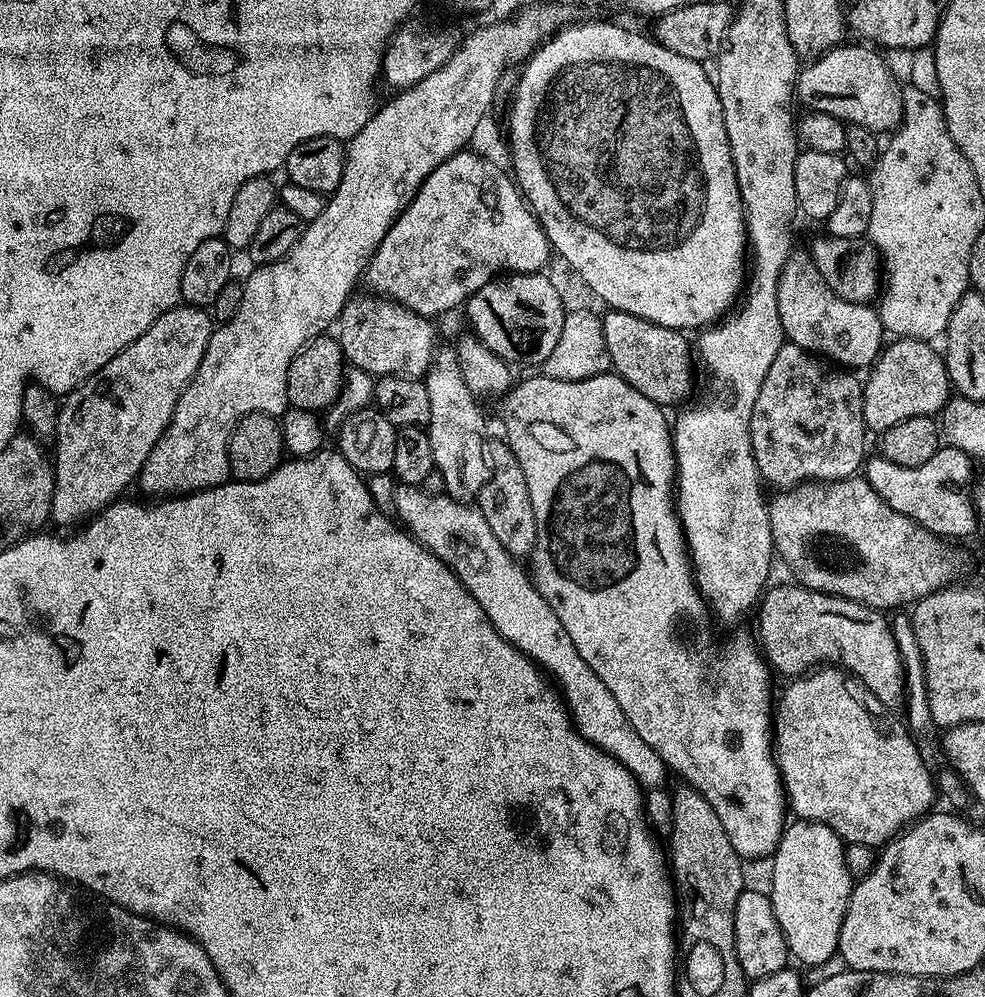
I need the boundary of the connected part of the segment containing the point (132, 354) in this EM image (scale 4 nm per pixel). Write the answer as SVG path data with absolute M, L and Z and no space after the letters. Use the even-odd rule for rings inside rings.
M174 307L158 317L142 338L134 338L102 370L63 397L54 437L53 525L87 521L137 483L150 450L174 414L181 390L194 378L206 354L213 331L213 317L205 309Z

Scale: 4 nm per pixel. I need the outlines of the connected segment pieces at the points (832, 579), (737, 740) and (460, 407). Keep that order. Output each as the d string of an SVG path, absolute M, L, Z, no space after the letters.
M859 475L846 480L831 482L809 482L794 490L780 490L768 504L768 518L772 531L772 546L777 557L788 563L795 579L805 588L816 592L829 592L831 596L845 596L868 608L889 610L899 604L915 605L917 600L946 588L953 583L952 571L956 560L948 553L943 539L927 532L920 524L898 514L878 494L867 480Z
M611 371L578 382L566 382L537 374L521 384L520 381L513 383L502 403L505 432L503 435L522 466L522 474L526 474L526 490L530 490L530 506L536 519L536 545L530 553L530 577L538 594L546 600L550 610L558 614L558 622L566 626L566 634L570 634L574 650L578 650L578 654L586 658L586 666L590 666L590 670L594 670L594 674L598 674L598 678L606 682L606 690L614 694L618 706L622 706L622 714L626 714L630 726L638 730L642 742L646 742L646 746L650 746L650 750L654 750L654 754L664 760L665 769L669 773L677 772L687 787L697 788L706 798L706 802L714 806L714 814L718 814L722 830L726 830L726 838L730 838L730 846L734 846L741 861L771 857L780 845L786 827L784 784L780 781L780 767L776 765L774 755L774 672L751 635L736 636L720 649L711 644L712 636L708 633L710 609L696 588L696 577L692 574L692 562L688 558L688 546L684 543L680 517L674 511L676 456L672 452L670 420L664 417L665 409L650 402L646 394L638 394L634 386L630 386Z
M437 347L434 363L423 377L426 395L430 398L430 418L426 425L435 471L444 479L443 491L453 500L472 502L479 497L490 475L490 461L484 436L484 416L477 397L472 395L466 378L458 366L455 347Z

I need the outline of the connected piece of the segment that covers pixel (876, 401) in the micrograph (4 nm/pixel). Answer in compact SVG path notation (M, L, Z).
M896 338L876 357L876 363L867 373L868 380L863 381L862 414L869 433L879 434L890 430L890 426L898 426L898 422L906 422L906 418L935 417L948 403L948 371L943 355L935 352L932 346L926 340Z

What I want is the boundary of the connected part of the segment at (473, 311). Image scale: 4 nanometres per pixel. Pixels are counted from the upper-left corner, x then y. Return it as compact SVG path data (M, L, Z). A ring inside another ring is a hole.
M517 272L494 278L466 301L471 331L509 365L543 365L562 334L566 305L560 292L540 272Z

